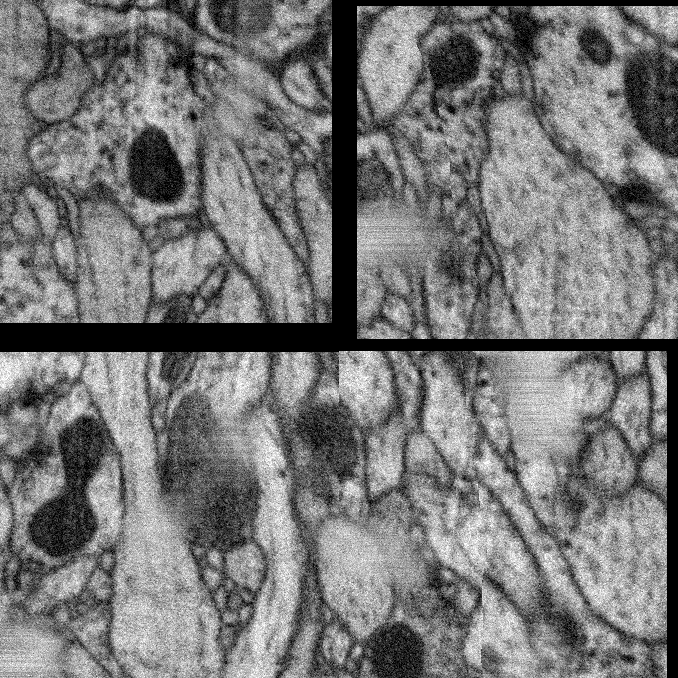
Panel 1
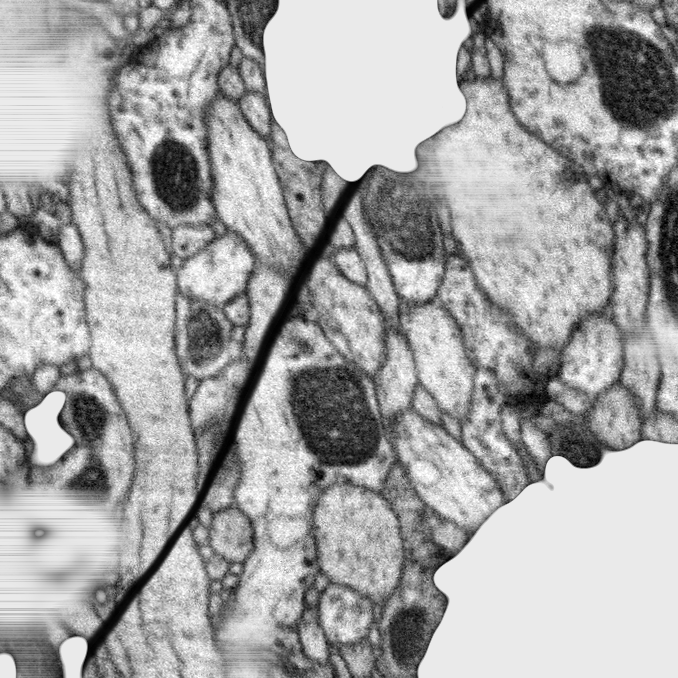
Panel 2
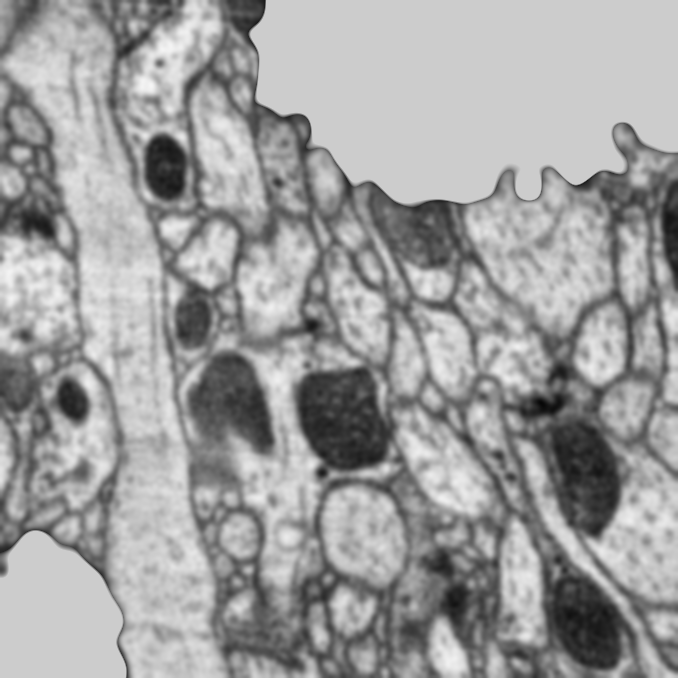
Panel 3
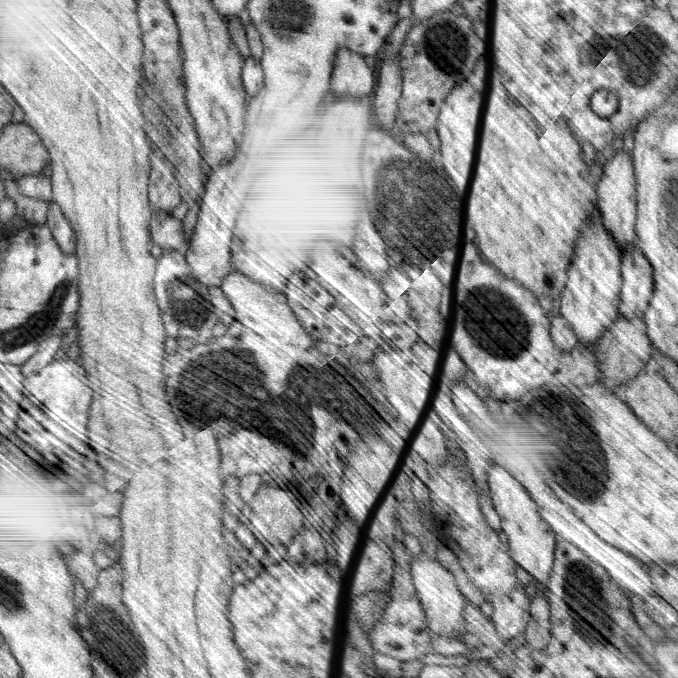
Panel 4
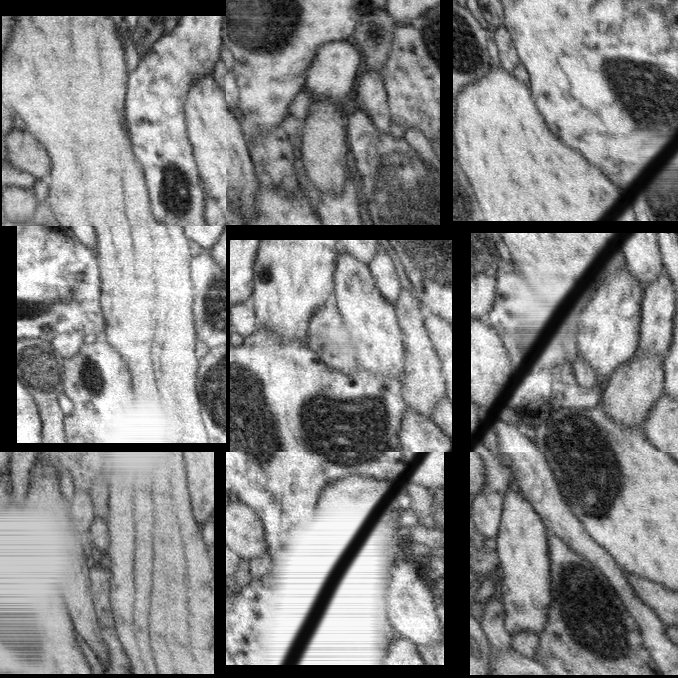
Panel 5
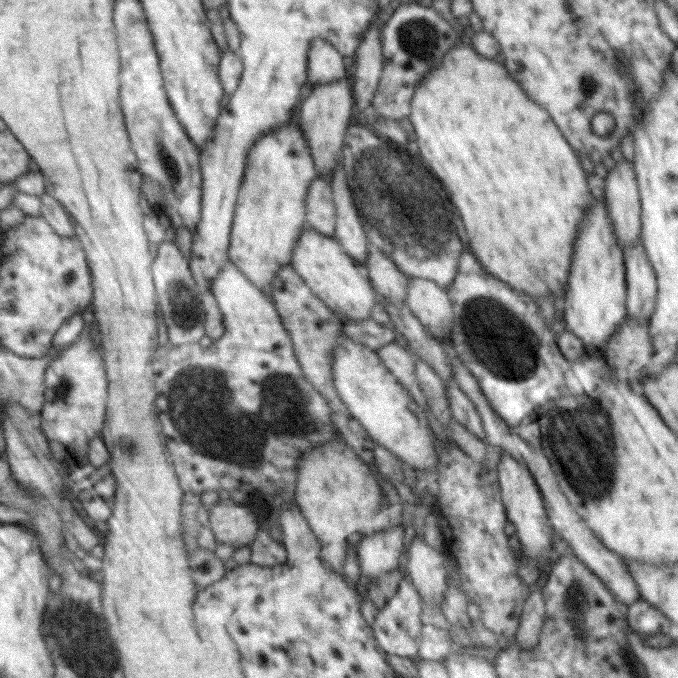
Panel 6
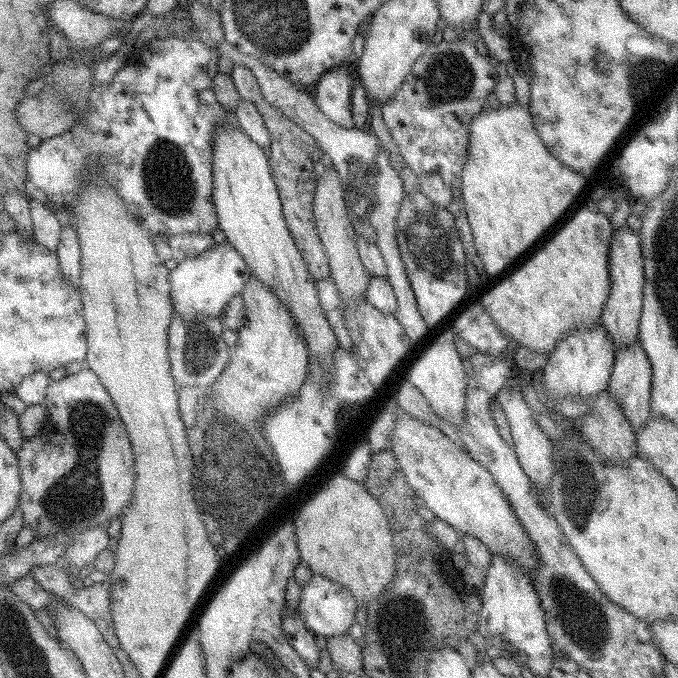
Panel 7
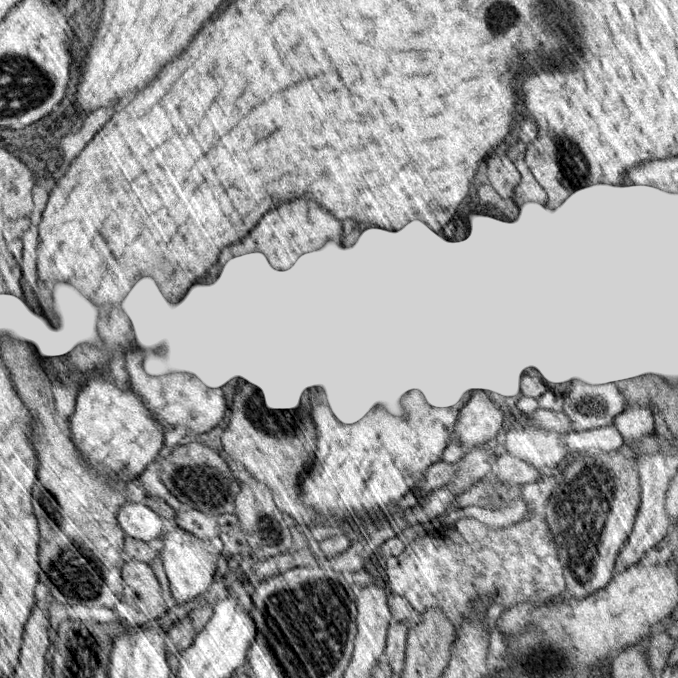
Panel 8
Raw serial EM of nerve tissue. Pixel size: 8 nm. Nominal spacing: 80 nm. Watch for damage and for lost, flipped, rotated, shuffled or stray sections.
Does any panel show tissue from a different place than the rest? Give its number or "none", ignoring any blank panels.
8

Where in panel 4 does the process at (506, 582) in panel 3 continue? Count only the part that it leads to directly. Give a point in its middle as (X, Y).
(530, 540)

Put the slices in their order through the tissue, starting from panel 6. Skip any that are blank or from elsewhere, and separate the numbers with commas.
6, 4, 5, 3, 2, 7, 1

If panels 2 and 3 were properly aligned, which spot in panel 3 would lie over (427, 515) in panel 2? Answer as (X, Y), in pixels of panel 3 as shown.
(434, 519)

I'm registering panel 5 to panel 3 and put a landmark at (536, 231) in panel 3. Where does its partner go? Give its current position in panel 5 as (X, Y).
(582, 249)

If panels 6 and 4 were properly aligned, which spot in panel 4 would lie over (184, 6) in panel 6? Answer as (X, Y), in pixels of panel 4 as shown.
(208, 2)

